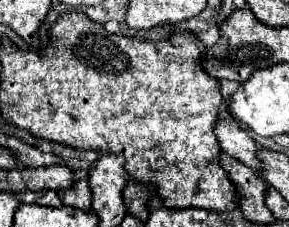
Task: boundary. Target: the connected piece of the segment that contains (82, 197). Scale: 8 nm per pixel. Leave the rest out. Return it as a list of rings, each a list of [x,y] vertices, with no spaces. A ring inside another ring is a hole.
[[[80,179],[76,181],[70,189],[64,189],[64,191],[58,191],[60,199],[64,201],[64,205],[72,205],[76,209],[82,209],[82,211],[90,211],[92,207],[92,191],[90,191],[90,185],[86,179]]]

